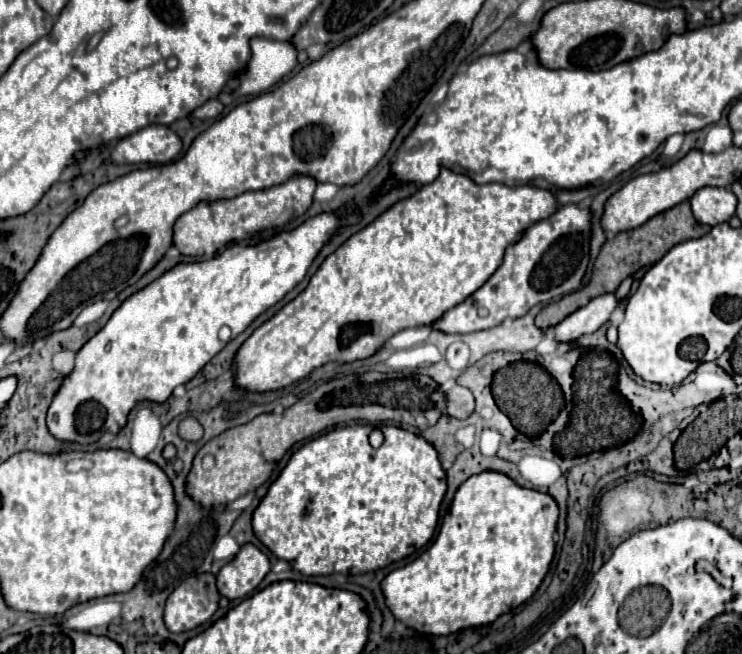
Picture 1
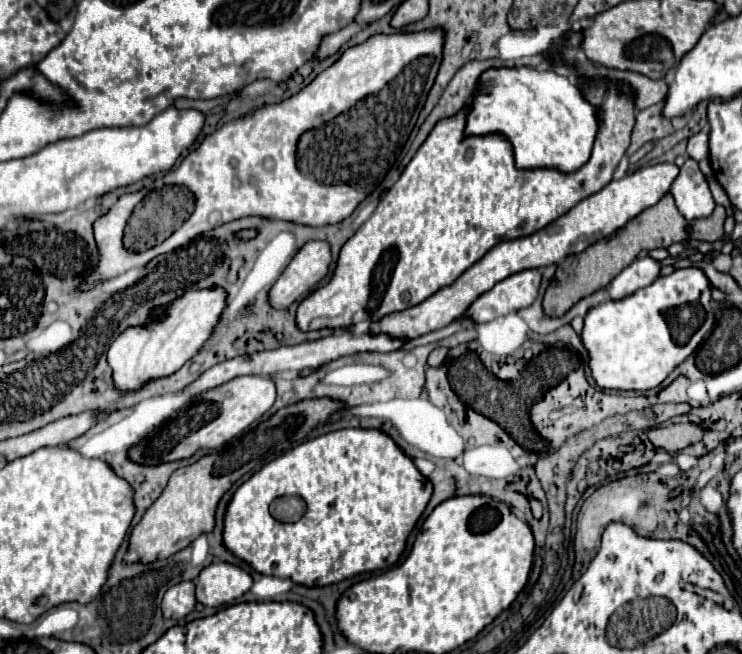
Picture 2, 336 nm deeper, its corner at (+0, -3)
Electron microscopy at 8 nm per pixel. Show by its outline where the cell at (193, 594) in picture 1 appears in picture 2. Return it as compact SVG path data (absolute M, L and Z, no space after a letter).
M182 581L172 585L164 599L162 599L162 613L166 619L184 619L196 605L196 595L194 595L194 583L192 581Z

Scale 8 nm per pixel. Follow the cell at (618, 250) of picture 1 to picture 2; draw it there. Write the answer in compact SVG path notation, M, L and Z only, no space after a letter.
M666 193L656 205L644 209L636 219L628 221L620 231L616 231L608 239L600 239L586 251L578 255L566 257L564 263L558 265L546 293L544 293L544 311L550 317L560 317L564 315L574 303L578 303L582 297L606 287L622 269L626 269L636 255L646 249L658 249L658 247L670 247L672 243L684 241L684 239L696 239L696 241L718 241L724 235L724 219L726 219L726 209L722 205L716 205L714 213L704 219L688 221L680 215L680 211L674 205L674 199L670 193Z

